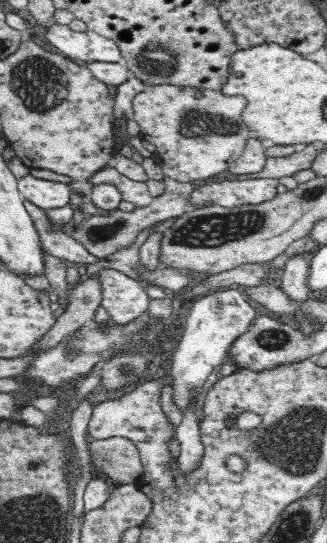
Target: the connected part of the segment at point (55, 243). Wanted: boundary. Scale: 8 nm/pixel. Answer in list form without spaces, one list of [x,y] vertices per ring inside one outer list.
[[[25,198],[22,203],[31,217],[43,249],[47,249],[49,253],[57,258],[79,262],[79,264],[97,264],[100,261],[99,257],[91,254],[85,248],[85,245],[81,244],[77,239],[74,239],[65,231],[59,232],[56,228],[52,228],[42,208]]]

